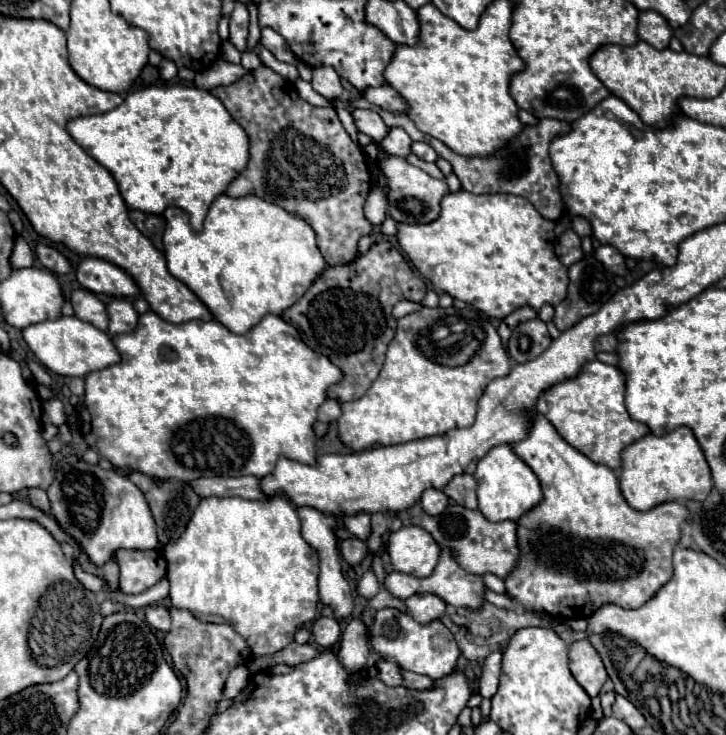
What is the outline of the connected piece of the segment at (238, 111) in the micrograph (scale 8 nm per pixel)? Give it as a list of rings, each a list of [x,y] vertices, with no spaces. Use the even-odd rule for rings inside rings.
[[[259,65],[257,69],[245,73],[239,81],[227,87],[215,87],[211,95],[215,95],[225,105],[225,109],[245,129],[249,137],[249,163],[229,183],[227,195],[243,197],[245,193],[253,193],[269,203],[283,207],[295,217],[299,215],[305,223],[313,227],[317,235],[317,247],[329,265],[351,263],[357,257],[357,241],[371,231],[371,223],[367,223],[363,215],[371,175],[365,163],[365,155],[345,131],[337,111],[333,107],[309,105],[295,93],[295,85],[291,81],[283,79],[265,65]]]

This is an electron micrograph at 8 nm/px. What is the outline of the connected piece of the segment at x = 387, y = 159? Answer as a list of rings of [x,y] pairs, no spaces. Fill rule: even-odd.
[[[377,145],[379,157],[379,169],[387,181],[387,203],[389,203],[389,215],[399,221],[399,223],[431,223],[431,219],[439,217],[439,199],[447,195],[449,187],[445,181],[439,181],[419,167],[413,167],[407,163],[405,157],[397,155],[387,155],[379,145]]]

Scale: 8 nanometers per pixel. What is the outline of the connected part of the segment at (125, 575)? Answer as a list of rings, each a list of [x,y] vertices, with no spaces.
[[[157,549],[119,551],[115,559],[121,571],[119,585],[123,593],[143,593],[161,581],[167,573],[167,563]]]

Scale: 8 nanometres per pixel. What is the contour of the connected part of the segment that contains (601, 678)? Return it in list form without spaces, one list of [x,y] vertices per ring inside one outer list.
[[[587,639],[575,641],[569,651],[569,669],[577,683],[587,691],[589,697],[599,695],[603,683],[607,681],[607,671],[595,647]]]

